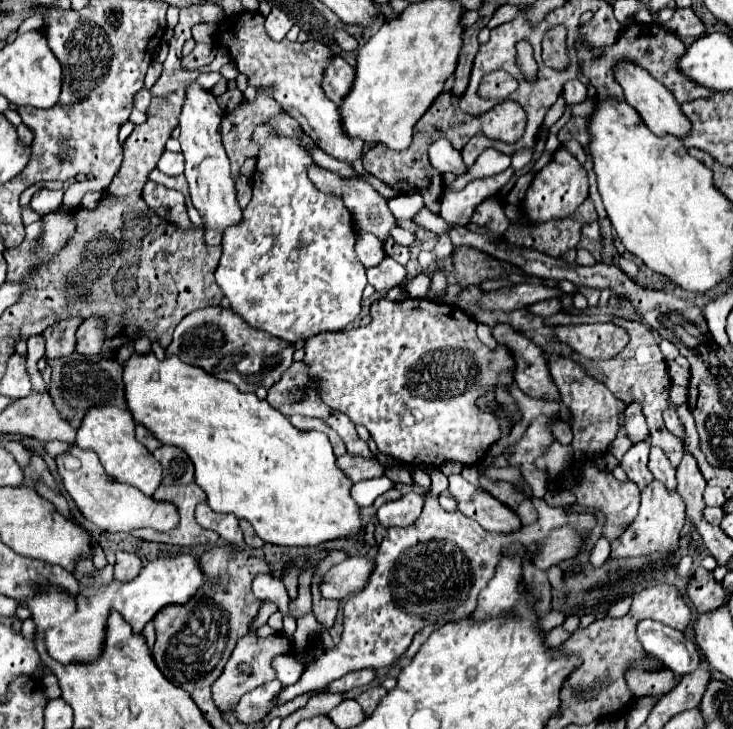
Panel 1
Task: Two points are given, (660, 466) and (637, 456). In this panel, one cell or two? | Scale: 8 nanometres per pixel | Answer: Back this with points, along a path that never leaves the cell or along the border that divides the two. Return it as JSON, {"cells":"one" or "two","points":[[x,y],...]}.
{"cells":"two","points":[[652,445],[648,457],[648,467],[649,470],[653,473],[654,479]]}

